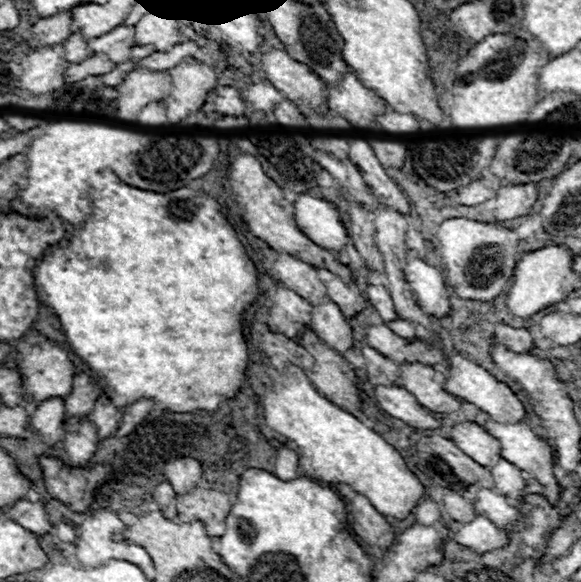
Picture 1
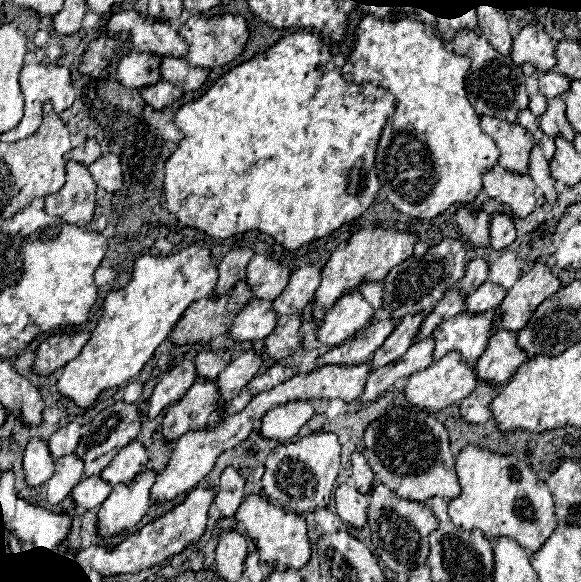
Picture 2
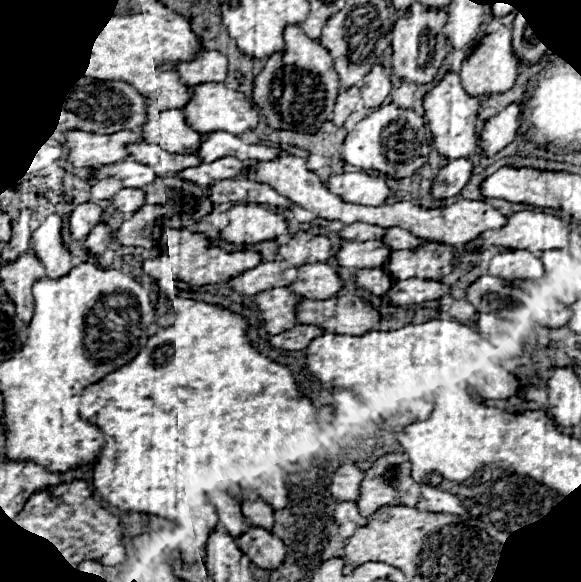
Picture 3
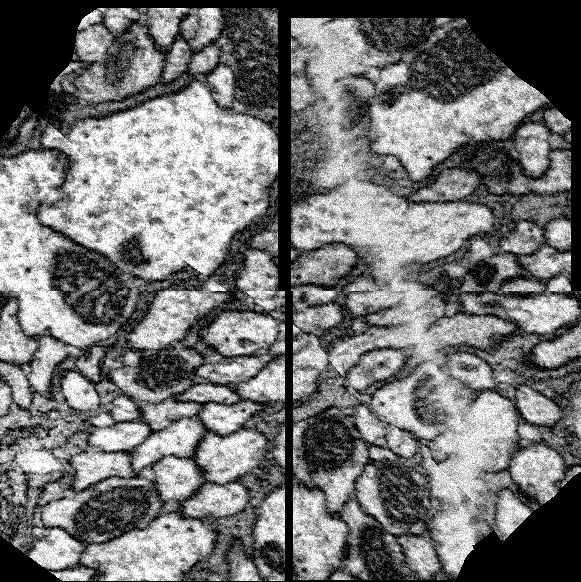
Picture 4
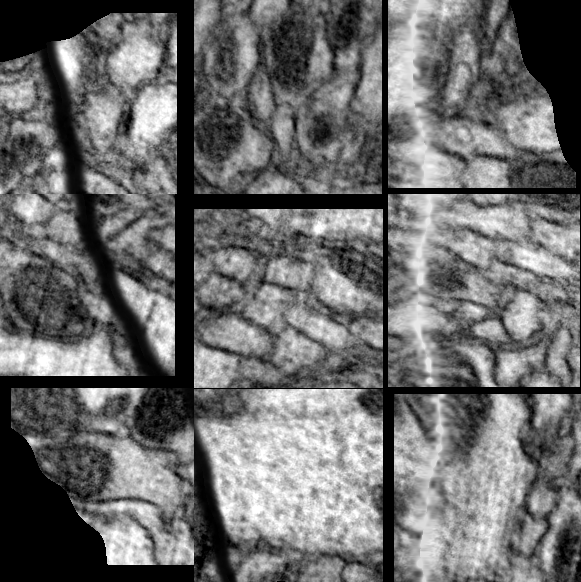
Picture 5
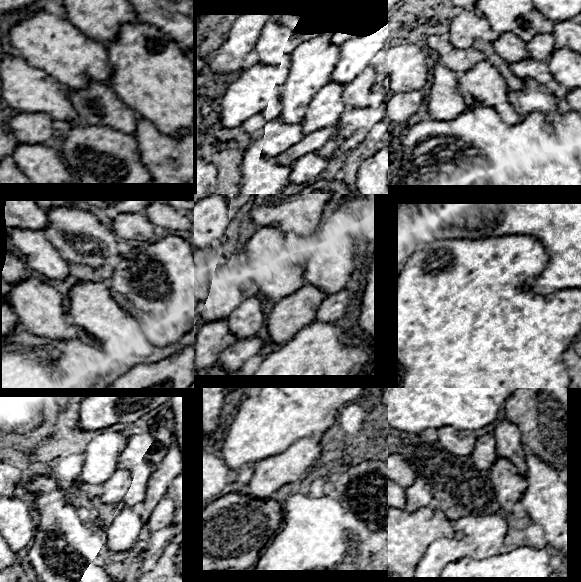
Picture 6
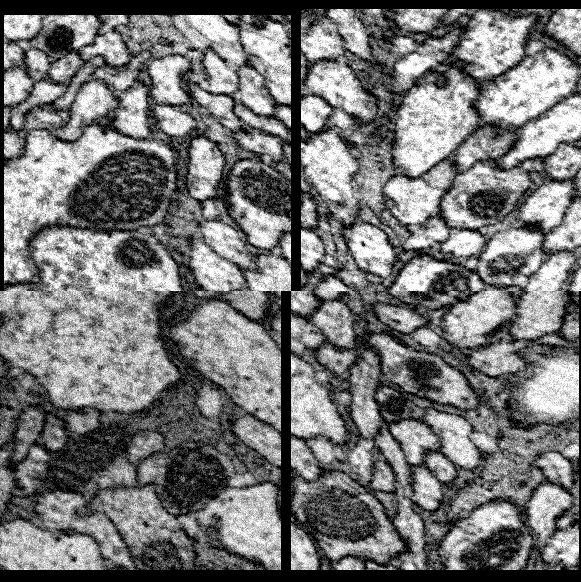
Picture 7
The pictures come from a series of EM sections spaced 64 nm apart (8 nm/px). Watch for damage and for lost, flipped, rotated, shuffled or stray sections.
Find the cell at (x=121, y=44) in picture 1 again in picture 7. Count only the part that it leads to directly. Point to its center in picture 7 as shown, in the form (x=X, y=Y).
(x=62, y=70)

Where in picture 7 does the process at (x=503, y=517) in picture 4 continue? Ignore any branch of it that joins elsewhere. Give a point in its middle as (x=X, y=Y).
(x=542, y=286)

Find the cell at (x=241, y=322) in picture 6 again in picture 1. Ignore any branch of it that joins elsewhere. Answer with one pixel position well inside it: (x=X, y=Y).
(x=381, y=371)

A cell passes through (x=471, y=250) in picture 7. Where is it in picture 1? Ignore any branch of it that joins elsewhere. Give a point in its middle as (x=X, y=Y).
(x=514, y=201)

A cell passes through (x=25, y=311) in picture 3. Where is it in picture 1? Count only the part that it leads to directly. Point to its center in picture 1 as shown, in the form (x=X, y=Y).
(x=141, y=86)

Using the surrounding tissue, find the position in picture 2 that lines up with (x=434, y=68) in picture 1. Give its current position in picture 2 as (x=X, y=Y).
(x=524, y=445)

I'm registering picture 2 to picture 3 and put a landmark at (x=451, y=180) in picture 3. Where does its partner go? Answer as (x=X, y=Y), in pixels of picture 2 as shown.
(x=231, y=478)

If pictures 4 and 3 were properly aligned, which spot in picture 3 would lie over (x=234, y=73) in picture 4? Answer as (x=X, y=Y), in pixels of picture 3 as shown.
(x=284, y=501)

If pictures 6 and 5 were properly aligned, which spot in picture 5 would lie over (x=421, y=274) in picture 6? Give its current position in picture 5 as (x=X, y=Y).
(x=358, y=396)

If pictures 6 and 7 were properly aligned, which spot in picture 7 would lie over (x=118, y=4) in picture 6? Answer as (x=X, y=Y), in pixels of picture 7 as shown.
(x=482, y=37)

